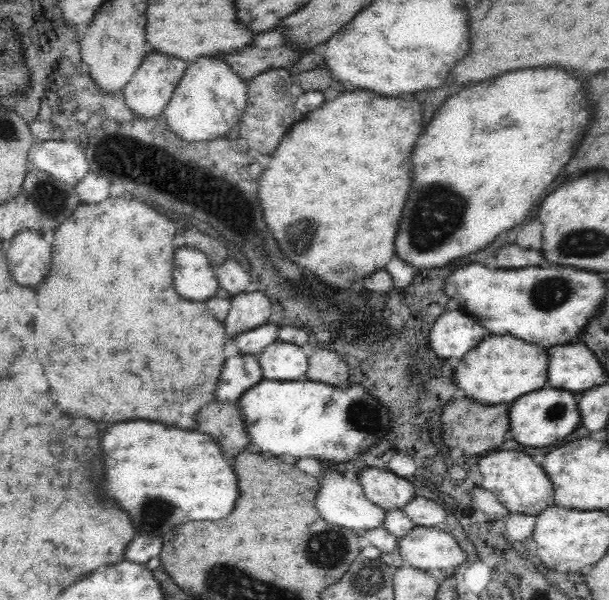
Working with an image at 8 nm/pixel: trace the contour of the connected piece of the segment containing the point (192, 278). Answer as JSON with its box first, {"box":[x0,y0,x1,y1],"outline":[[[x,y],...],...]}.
{"box":[173,246,219,301],"outline":[[[186,246],[175,251],[173,283],[177,293],[191,301],[208,301],[219,287],[206,253]]]}

